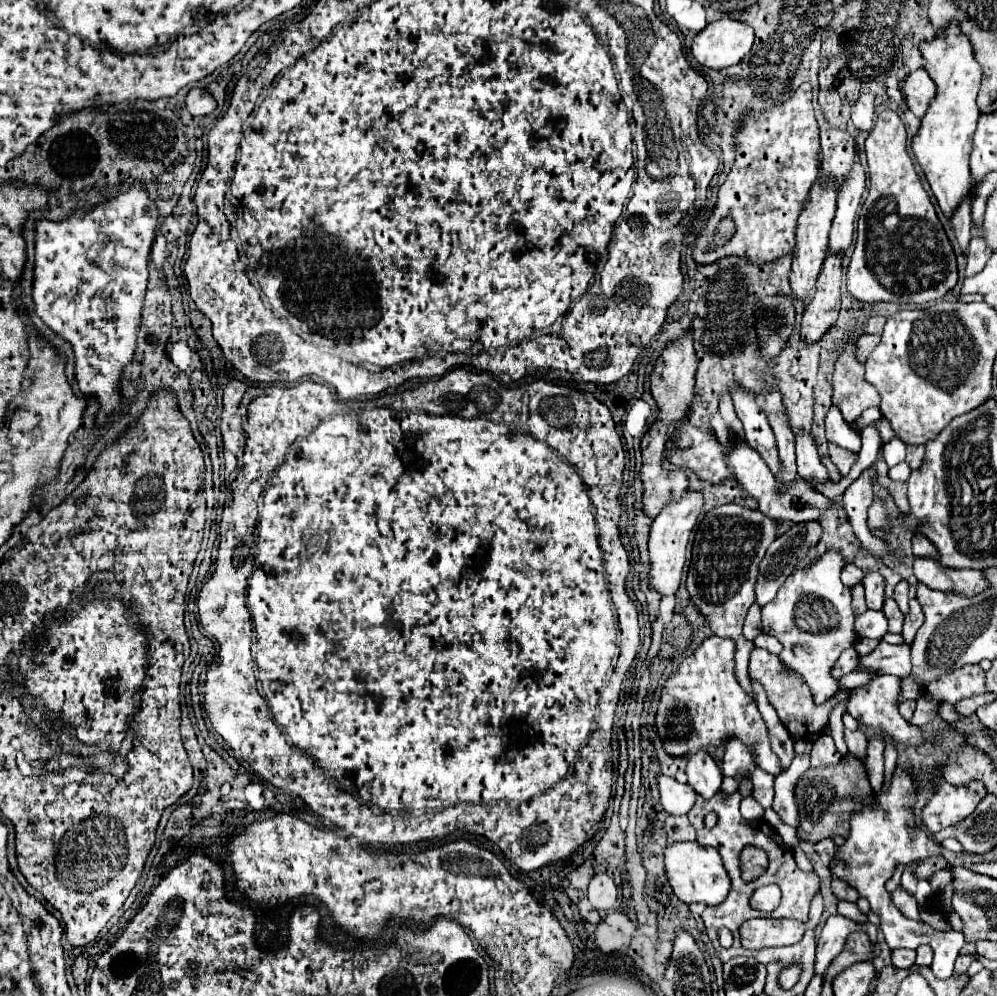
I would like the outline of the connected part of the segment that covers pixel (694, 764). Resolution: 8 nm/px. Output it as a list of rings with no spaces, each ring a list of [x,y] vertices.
[[[705,752],[691,754],[687,764],[687,784],[703,798],[713,798],[713,794],[719,792],[723,774],[717,762]]]

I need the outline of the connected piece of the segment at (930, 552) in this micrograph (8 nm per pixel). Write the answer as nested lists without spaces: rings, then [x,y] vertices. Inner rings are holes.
[[[914,534],[912,539],[912,554],[914,557],[939,558],[939,553],[933,543],[921,534]]]

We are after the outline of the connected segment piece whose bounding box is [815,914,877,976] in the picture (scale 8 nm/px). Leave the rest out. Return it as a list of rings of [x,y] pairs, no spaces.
[[[835,914],[835,916],[829,916],[821,934],[819,934],[819,940],[817,940],[817,954],[815,954],[815,974],[823,976],[827,966],[831,964],[831,960],[843,950],[845,946],[845,940],[851,932],[855,930],[863,930],[869,934],[869,940],[871,944],[875,946],[877,944],[877,928],[867,922],[867,924],[857,924],[841,914]]]

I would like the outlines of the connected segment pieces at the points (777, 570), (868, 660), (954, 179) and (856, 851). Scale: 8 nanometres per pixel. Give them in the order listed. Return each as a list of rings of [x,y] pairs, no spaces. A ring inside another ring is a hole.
[[[819,522],[795,524],[789,532],[779,536],[767,550],[759,566],[759,580],[755,585],[756,602],[763,606],[775,598],[783,580],[795,570],[795,558],[805,556],[821,538]]]
[[[881,642],[873,652],[859,654],[857,662],[859,662],[857,670],[875,670],[879,674],[905,676],[911,670],[909,646],[905,644],[891,646],[887,642]]]
[[[949,22],[943,34],[935,34],[931,40],[919,44],[919,52],[925,60],[925,70],[937,86],[937,94],[931,100],[925,116],[921,118],[921,128],[911,140],[913,154],[947,218],[963,202],[971,190],[969,154],[973,146],[973,134],[977,120],[981,116],[977,108],[977,92],[981,84],[981,66],[975,62],[969,38],[959,30],[959,22]]]
[[[895,766],[891,782],[883,784],[881,790],[875,794],[875,804],[865,806],[863,810],[851,814],[851,820],[849,820],[851,832],[849,832],[845,844],[839,846],[835,856],[831,858],[829,870],[835,878],[853,886],[859,892],[859,896],[869,900],[871,910],[883,922],[885,942],[889,944],[891,950],[917,948],[920,944],[930,945],[934,953],[930,968],[937,978],[945,980],[945,978],[953,976],[955,958],[965,944],[963,934],[955,932],[955,930],[938,931],[921,920],[907,920],[897,910],[897,906],[891,902],[891,896],[885,890],[885,884],[893,876],[893,870],[897,864],[911,864],[913,860],[923,860],[927,856],[939,854],[939,844],[931,836],[927,836],[927,832],[915,822],[915,814],[913,814],[915,800],[917,798],[915,798],[913,780],[909,778],[909,774],[905,772],[903,766]],[[909,830],[915,830],[915,834],[911,836]]]

